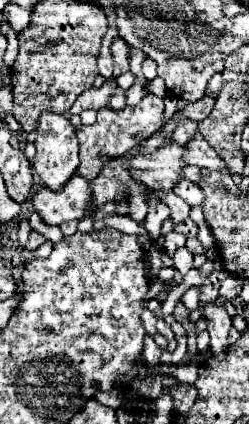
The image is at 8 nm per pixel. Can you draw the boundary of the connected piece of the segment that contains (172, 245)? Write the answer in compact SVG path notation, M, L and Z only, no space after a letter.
M171 231L171 233L167 233L167 235L165 235L165 241L163 241L163 251L167 253L167 257L171 257L171 259L173 259L175 251L177 251L179 247L183 247L183 245L185 245L185 241L187 241L187 237L185 237L185 235Z

